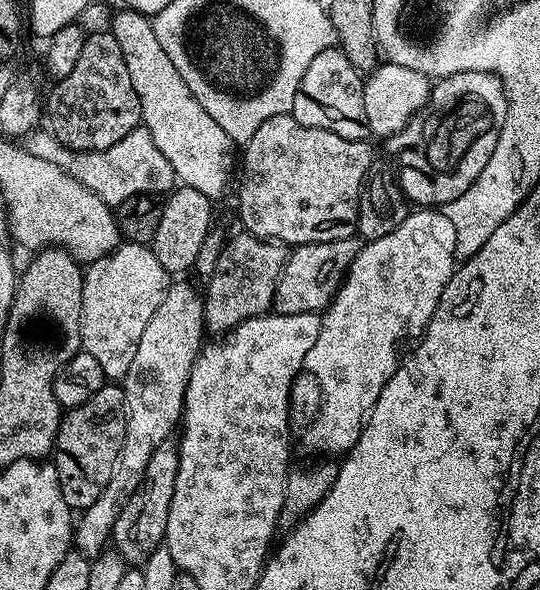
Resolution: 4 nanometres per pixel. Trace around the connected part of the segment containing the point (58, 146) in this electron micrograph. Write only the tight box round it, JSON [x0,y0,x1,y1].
[23,125,178,208]

